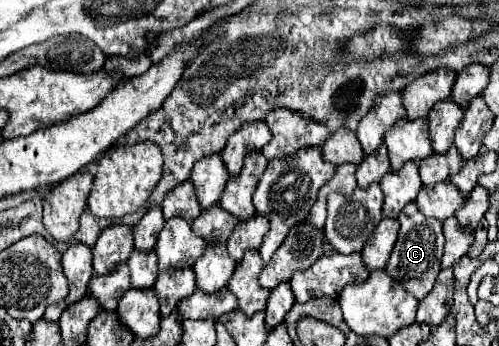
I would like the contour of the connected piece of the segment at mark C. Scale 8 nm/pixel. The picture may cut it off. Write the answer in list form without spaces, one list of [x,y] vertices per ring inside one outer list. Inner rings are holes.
[[[409,203],[403,207],[403,213],[399,215],[399,237],[395,243],[395,249],[387,261],[385,271],[407,291],[411,293],[417,301],[421,301],[427,293],[431,293],[435,279],[441,271],[441,257],[443,257],[443,245],[445,245],[445,237],[443,237],[443,229],[441,223],[435,219],[425,217],[415,203]]]

